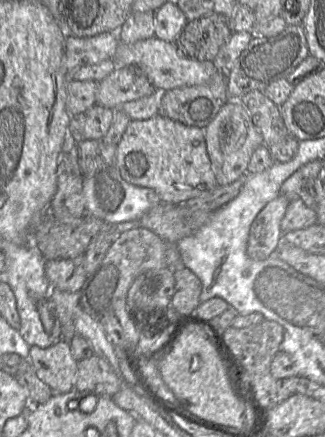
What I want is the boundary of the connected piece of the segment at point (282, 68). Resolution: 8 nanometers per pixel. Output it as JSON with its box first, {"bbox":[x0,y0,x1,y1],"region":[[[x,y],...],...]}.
{"bbox":[227,24,309,100],"region":[[[302,24],[287,25],[282,32],[271,37],[255,34],[227,72],[229,99],[240,100],[251,91],[264,91],[270,83],[291,74],[307,56],[309,56],[309,48]]]}

